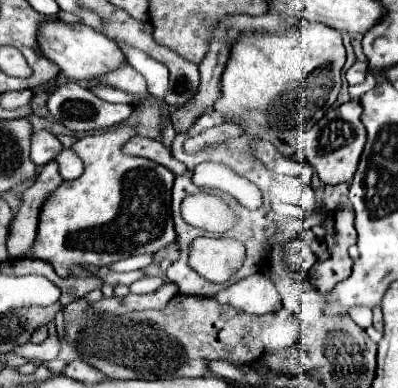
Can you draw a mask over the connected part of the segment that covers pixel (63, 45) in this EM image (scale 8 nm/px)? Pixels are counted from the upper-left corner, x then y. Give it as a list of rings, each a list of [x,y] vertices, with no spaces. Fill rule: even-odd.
[[[60,18],[46,20],[42,26],[38,26],[36,40],[40,44],[38,48],[40,48],[42,56],[48,58],[50,62],[54,62],[60,68],[60,72],[72,80],[94,80],[96,76],[106,74],[108,70],[112,70],[120,62],[124,62],[124,54],[120,52],[116,42],[112,42],[104,34],[92,30],[90,26],[68,24]]]

